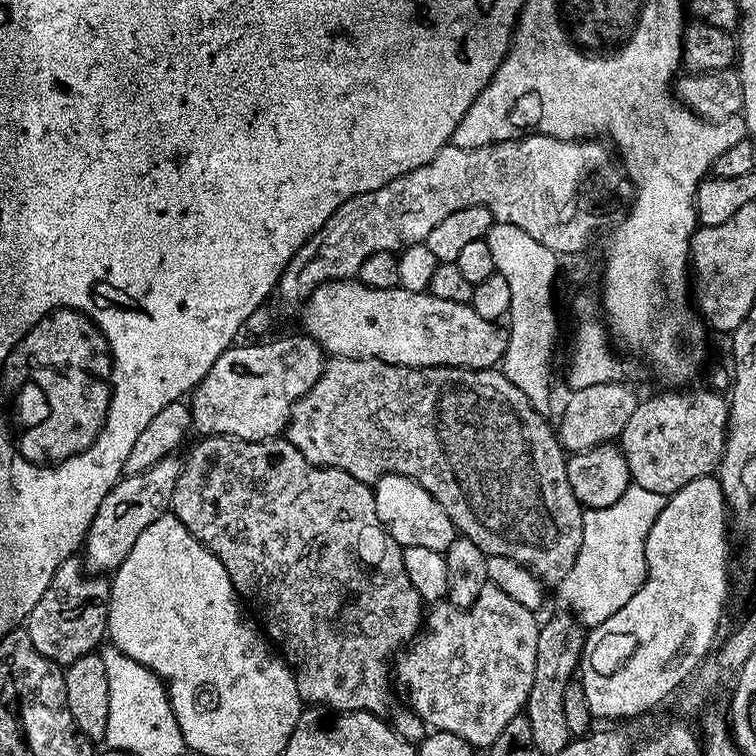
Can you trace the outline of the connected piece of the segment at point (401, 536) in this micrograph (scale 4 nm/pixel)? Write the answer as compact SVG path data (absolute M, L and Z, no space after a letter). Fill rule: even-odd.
M398 474L384 476L376 481L374 495L381 526L404 548L426 546L426 550L443 554L458 538L457 530L446 510L442 510L434 497L410 477Z

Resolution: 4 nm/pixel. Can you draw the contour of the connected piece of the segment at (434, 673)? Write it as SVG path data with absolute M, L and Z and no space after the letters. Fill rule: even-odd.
M491 582L480 591L471 607L463 611L447 602L435 605L427 613L422 631L395 661L394 680L408 695L407 707L422 717L429 729L458 734L458 738L466 738L466 742L476 750L491 749L502 730L506 730L506 722L525 711L530 686L534 682L538 634L542 627L536 616L533 609L522 606L522 602L514 602L510 594Z

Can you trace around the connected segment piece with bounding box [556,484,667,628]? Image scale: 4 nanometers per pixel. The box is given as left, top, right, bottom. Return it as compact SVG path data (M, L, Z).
M629 485L612 507L587 509L583 516L582 544L570 573L556 586L577 620L593 628L618 613L644 584L645 540L650 528L665 509L667 497L656 491Z

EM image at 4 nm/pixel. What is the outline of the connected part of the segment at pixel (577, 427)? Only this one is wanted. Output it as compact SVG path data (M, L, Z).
M627 383L604 384L585 389L569 391L568 401L564 404L564 413L558 424L558 439L568 454L588 452L600 444L615 441L626 430L630 414L634 414L638 396L628 389Z

